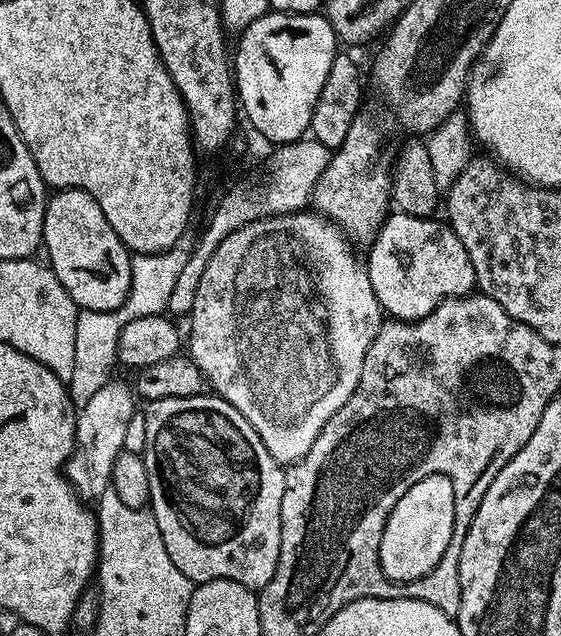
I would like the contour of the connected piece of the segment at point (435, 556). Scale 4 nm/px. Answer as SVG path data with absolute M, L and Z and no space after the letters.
M429 474L421 482L413 482L401 502L393 508L381 536L379 565L384 577L391 580L419 580L430 577L441 562L455 525L455 495L453 482L445 474Z

